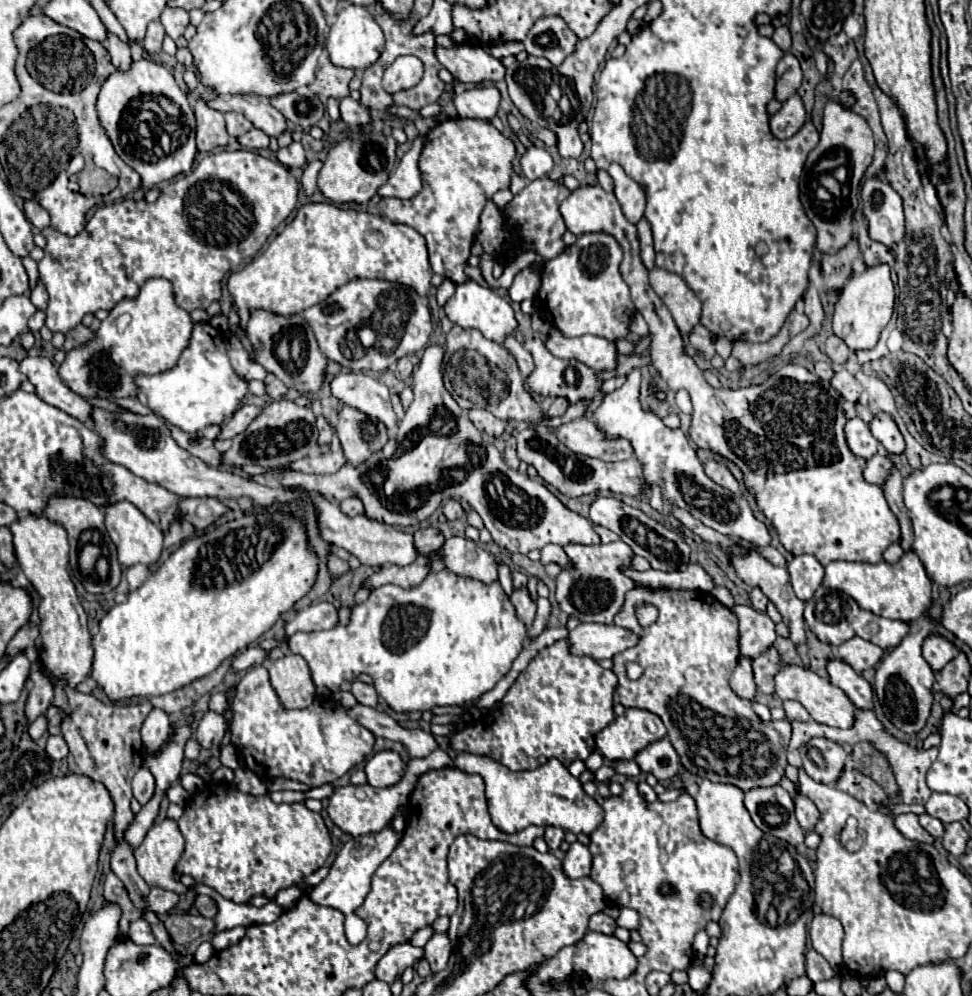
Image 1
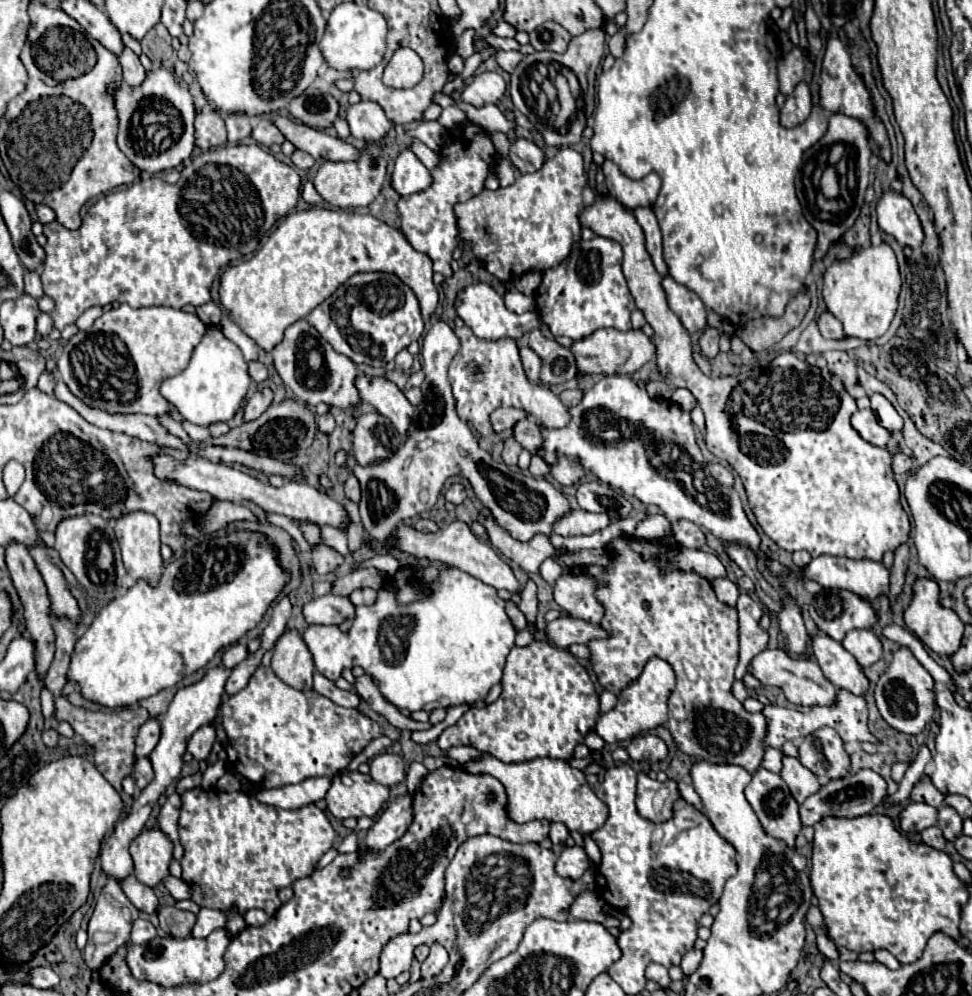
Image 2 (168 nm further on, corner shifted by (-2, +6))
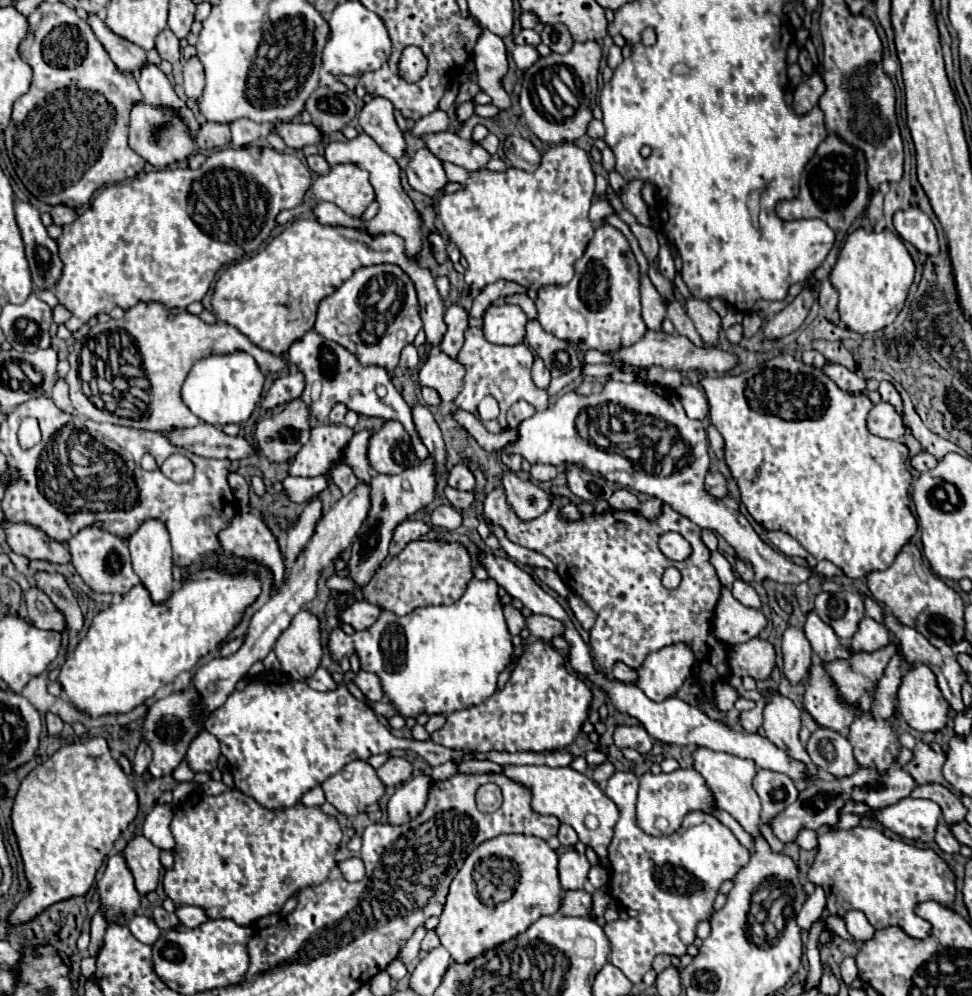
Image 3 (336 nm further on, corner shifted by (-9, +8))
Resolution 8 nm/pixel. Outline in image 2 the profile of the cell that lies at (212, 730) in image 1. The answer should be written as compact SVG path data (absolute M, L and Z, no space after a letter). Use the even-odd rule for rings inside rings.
M208 724L208 726L202 726L200 730L194 732L194 736L190 738L188 742L188 752L194 756L194 760L206 760L210 756L210 750L212 750L212 744L216 740L216 730Z

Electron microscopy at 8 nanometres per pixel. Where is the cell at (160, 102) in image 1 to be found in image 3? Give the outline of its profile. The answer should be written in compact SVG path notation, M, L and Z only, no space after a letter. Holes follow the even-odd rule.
M137 102L131 110L131 128L129 128L129 146L155 168L165 168L173 162L187 160L195 150L195 140L183 122L183 118L173 108L151 106L147 102Z

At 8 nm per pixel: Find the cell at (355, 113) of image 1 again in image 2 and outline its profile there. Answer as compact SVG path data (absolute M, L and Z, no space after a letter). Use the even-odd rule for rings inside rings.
M358 102L352 104L346 112L346 120L350 124L350 132L354 138L364 142L380 142L390 132L392 124L386 118L384 110L376 102Z

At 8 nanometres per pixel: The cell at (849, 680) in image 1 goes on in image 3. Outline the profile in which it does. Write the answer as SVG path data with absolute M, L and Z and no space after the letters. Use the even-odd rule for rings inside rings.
M815 612L807 614L807 622L805 622L803 630L813 646L813 652L825 664L829 664L833 660L849 660L851 658L851 650L841 644L835 630L829 624L825 624Z

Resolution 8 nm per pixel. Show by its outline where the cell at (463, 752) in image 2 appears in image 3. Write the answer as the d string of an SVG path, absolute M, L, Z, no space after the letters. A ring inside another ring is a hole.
M267 672L259 678L253 678L243 690L235 690L227 702L217 708L205 722L205 730L217 736L221 744L223 756L229 760L231 774L235 778L235 788L241 790L243 794L255 798L259 804L265 808L283 808L283 806L295 806L301 796L323 784L329 776L337 774L345 764L351 760L369 760L373 754L387 754L391 750L413 750L421 758L429 762L429 766L439 766L443 762L455 760L459 762L465 754L473 754L477 760L491 760L495 764L547 764L547 766L569 766L574 756L567 752L555 751L547 754L539 752L463 752L463 750L453 750L439 746L431 740L427 742L417 742L417 740L407 740L407 738L395 738L375 716L371 706L367 702L357 700L345 684L341 684L335 692L315 692L309 684L305 682L295 682L283 672Z

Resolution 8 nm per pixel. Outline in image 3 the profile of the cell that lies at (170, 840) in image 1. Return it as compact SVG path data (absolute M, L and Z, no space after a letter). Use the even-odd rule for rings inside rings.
M135 836L123 850L127 866L135 876L135 888L139 894L149 894L157 888L161 878L161 848L145 836Z

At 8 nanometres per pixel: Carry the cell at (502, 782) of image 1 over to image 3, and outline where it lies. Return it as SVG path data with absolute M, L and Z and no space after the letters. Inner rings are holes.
M507 764L507 766L503 766L503 774L507 778L511 778L513 782L525 786L531 792L531 808L535 812L539 812L543 816L555 816L563 824L573 826L575 832L579 834L579 840L583 844L593 846L593 850L597 852L601 864L607 868L607 864L609 864L609 860L607 860L607 844L611 842L613 828L615 828L617 820L619 820L619 810L615 808L615 802L609 800L601 792L597 782L593 782L585 774L573 770L571 766L567 766L567 768L551 768L551 766L513 766L513 764ZM587 814L593 814L597 818L587 817L585 819ZM598 825L599 828L597 828Z

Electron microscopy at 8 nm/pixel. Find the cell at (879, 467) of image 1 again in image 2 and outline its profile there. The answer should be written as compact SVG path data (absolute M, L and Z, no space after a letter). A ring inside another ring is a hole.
M894 454L892 456L892 470L902 474L902 472L910 472L914 468L914 458L908 458L904 454Z

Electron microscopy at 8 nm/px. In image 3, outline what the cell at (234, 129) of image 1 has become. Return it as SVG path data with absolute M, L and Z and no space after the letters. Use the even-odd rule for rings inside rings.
M235 120L229 124L233 134L233 146L247 146L261 136L261 124L253 120Z

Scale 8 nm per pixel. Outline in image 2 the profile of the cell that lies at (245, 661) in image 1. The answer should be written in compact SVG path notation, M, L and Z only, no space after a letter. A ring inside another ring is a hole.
M232 644L232 646L228 646L228 648L224 650L222 664L224 664L226 668L234 668L234 666L238 666L242 660L246 660L246 656L248 656L248 652L246 652L246 648L244 648L242 644Z

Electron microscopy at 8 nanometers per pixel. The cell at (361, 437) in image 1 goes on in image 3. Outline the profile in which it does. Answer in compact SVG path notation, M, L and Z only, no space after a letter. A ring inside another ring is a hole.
M387 420L383 428L369 438L369 464L381 474L399 474L403 468L417 464L409 432L397 420Z

